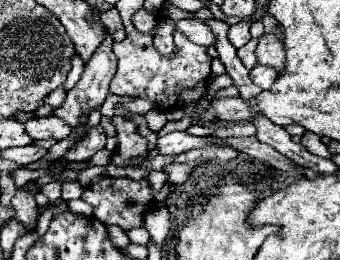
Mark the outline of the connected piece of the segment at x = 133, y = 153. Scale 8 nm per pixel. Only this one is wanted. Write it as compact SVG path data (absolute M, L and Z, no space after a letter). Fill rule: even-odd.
M123 116L111 118L119 144L111 154L111 164L129 168L129 166L141 166L149 160L149 142L139 134L137 122Z

